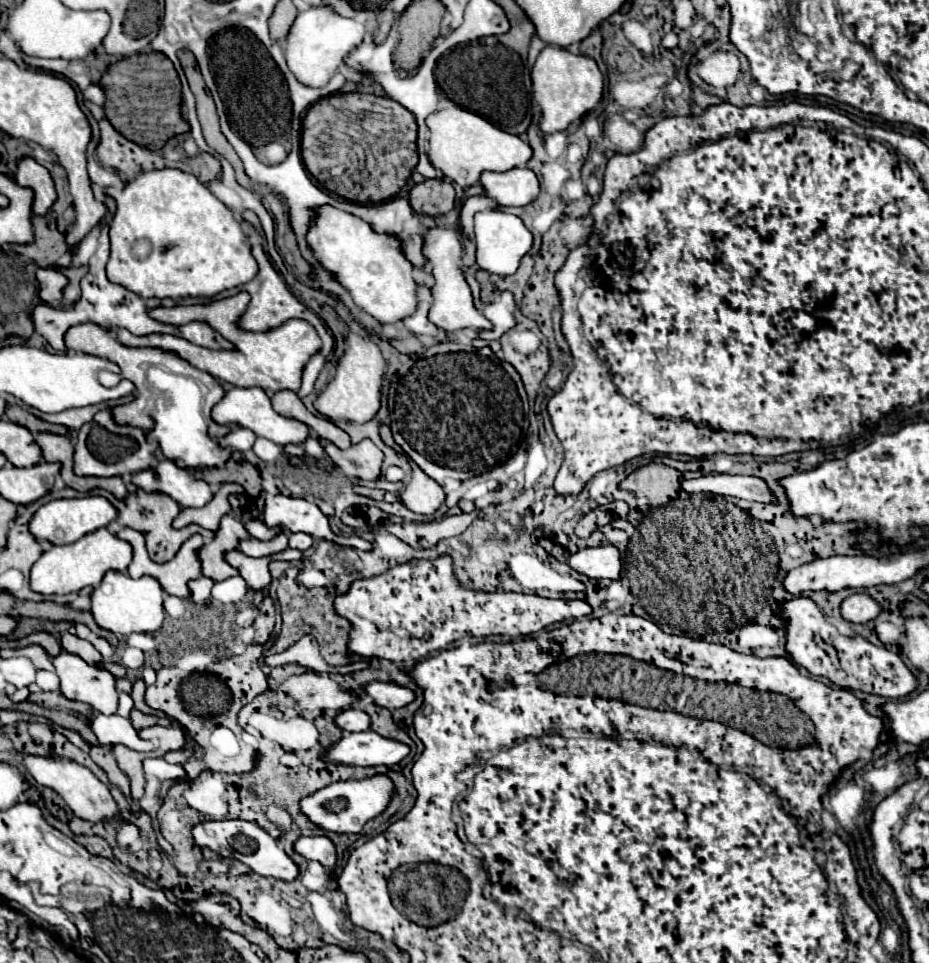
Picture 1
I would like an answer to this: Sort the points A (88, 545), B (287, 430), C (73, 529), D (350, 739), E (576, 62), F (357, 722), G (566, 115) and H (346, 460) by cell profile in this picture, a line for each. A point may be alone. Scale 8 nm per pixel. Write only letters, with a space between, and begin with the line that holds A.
A
B
C
D
E G
F
H

